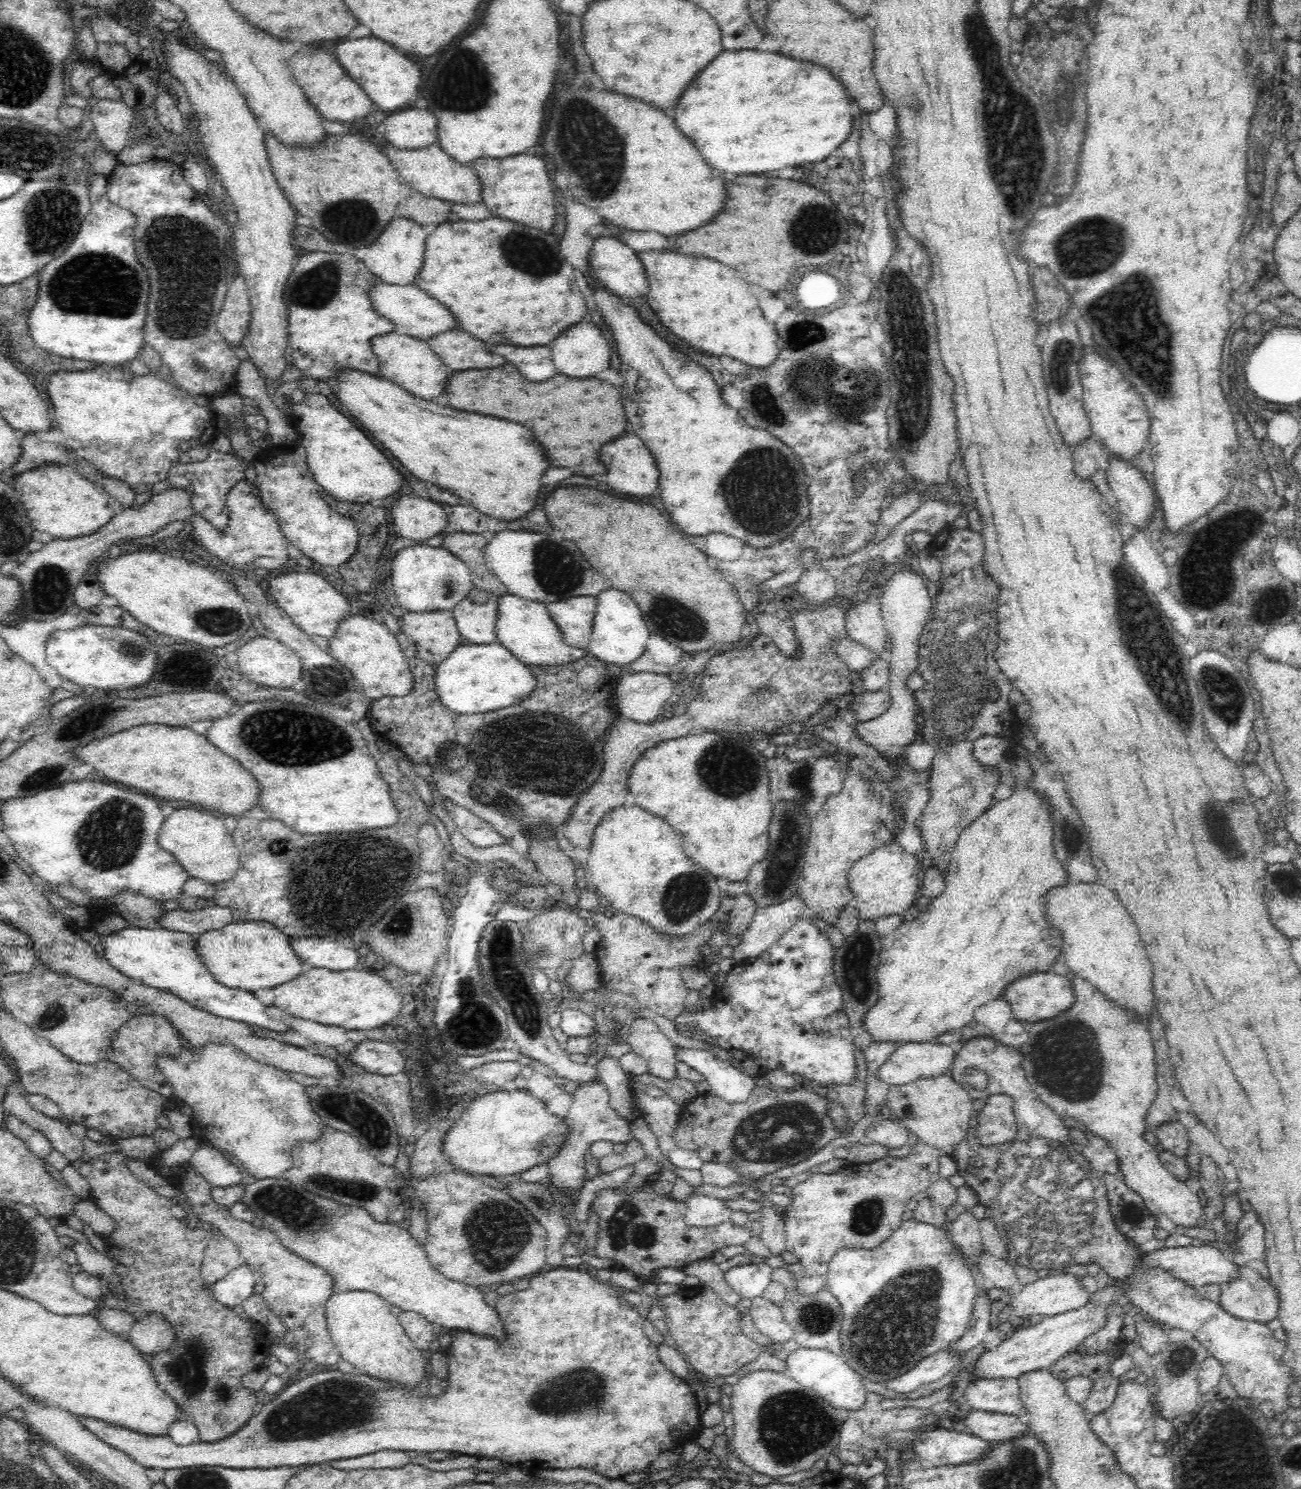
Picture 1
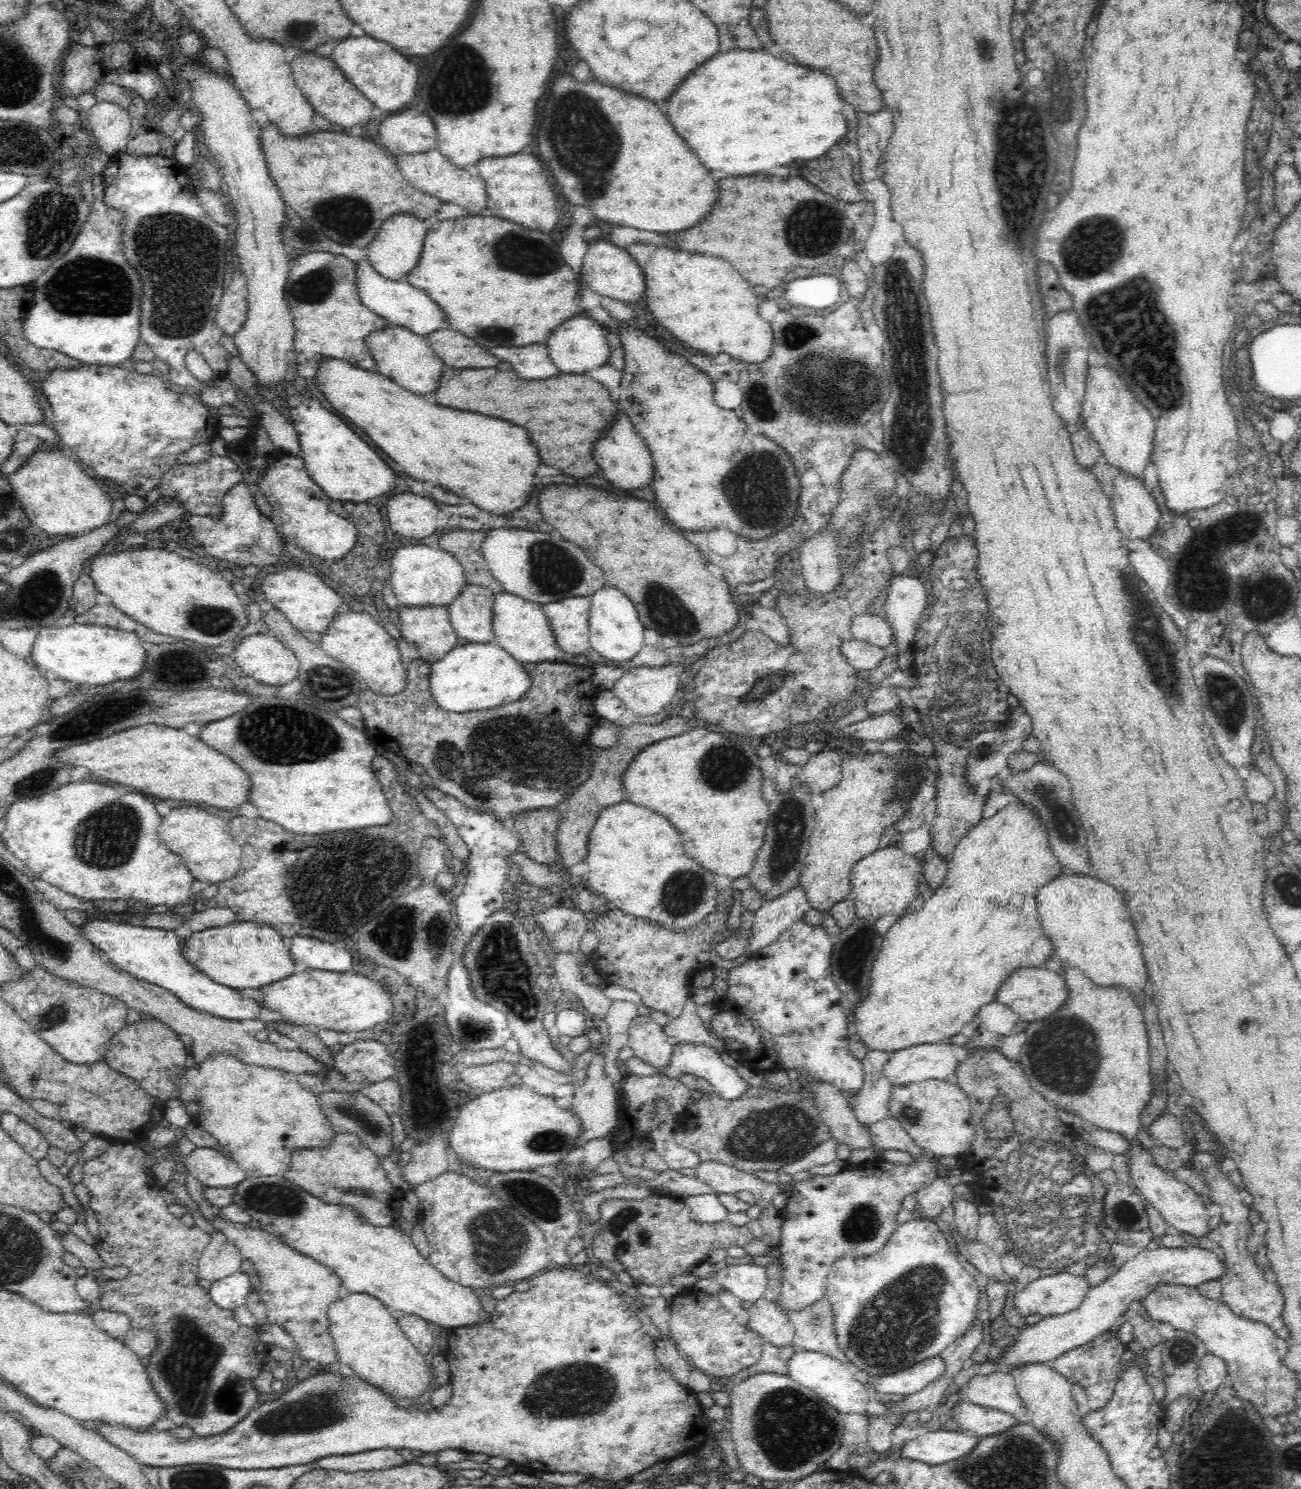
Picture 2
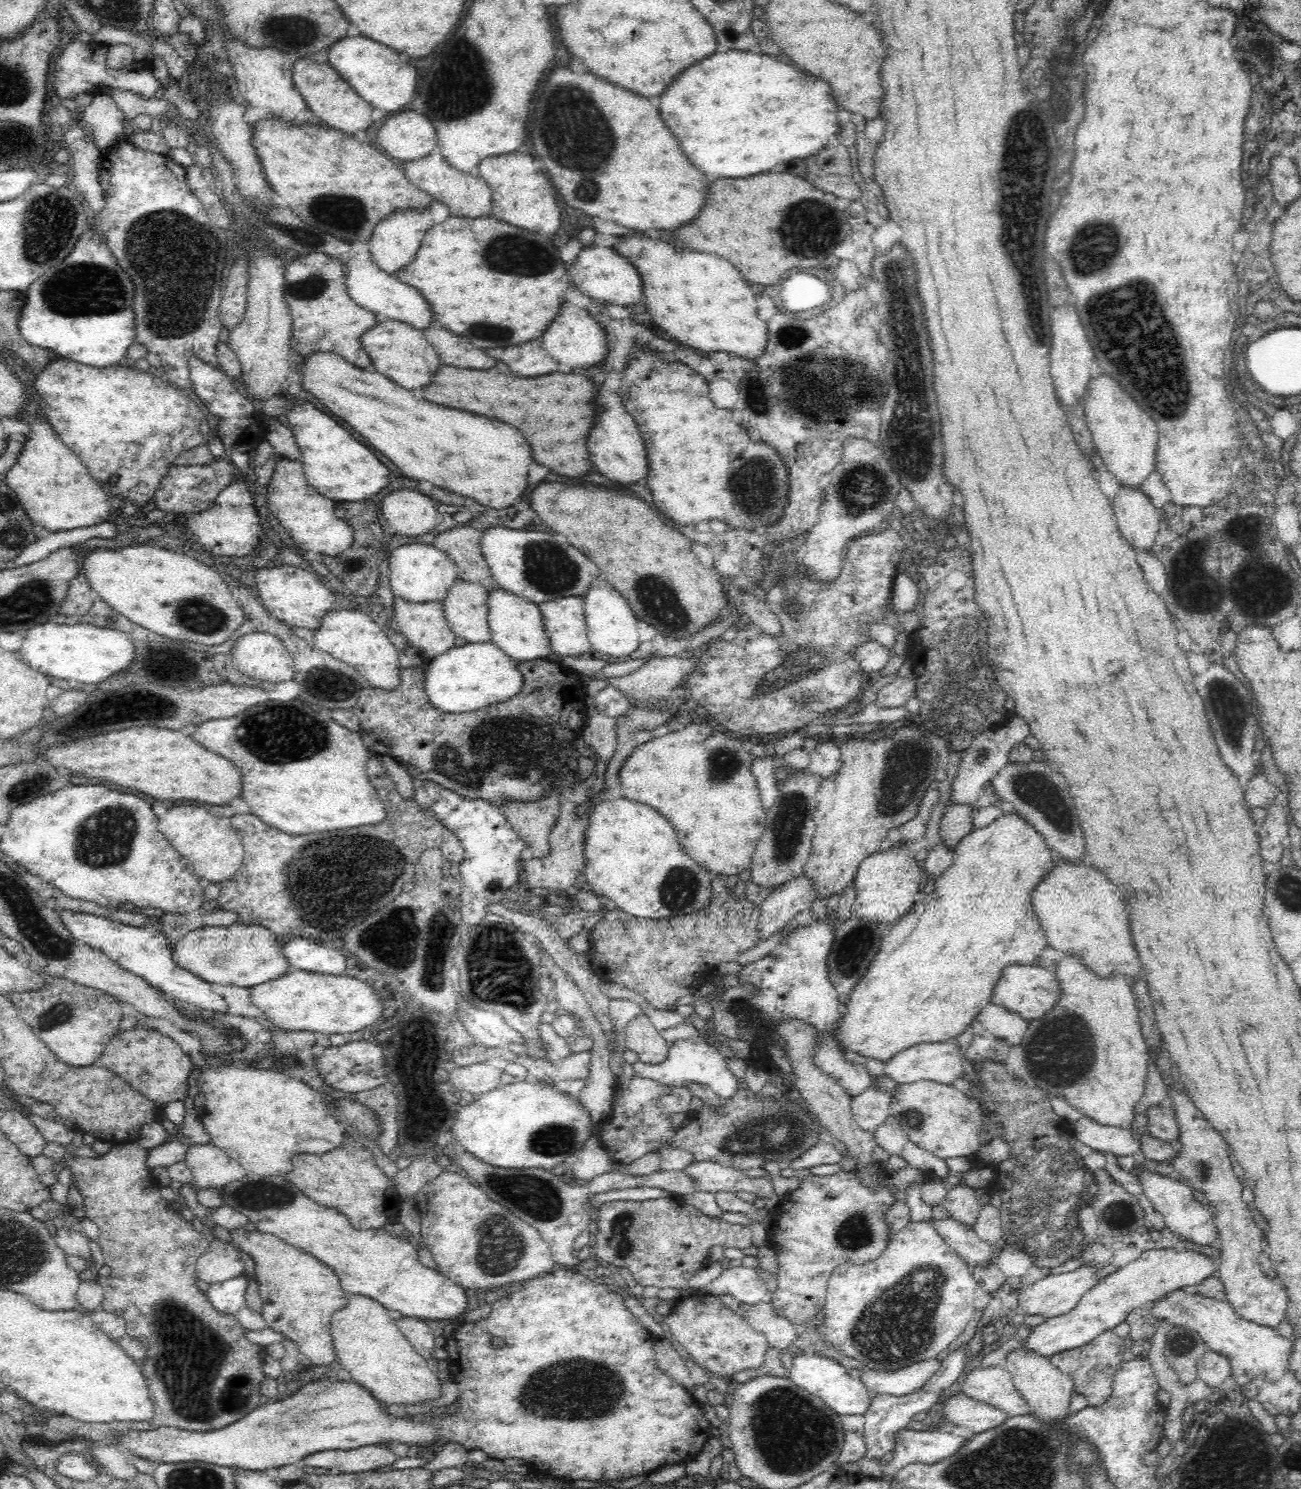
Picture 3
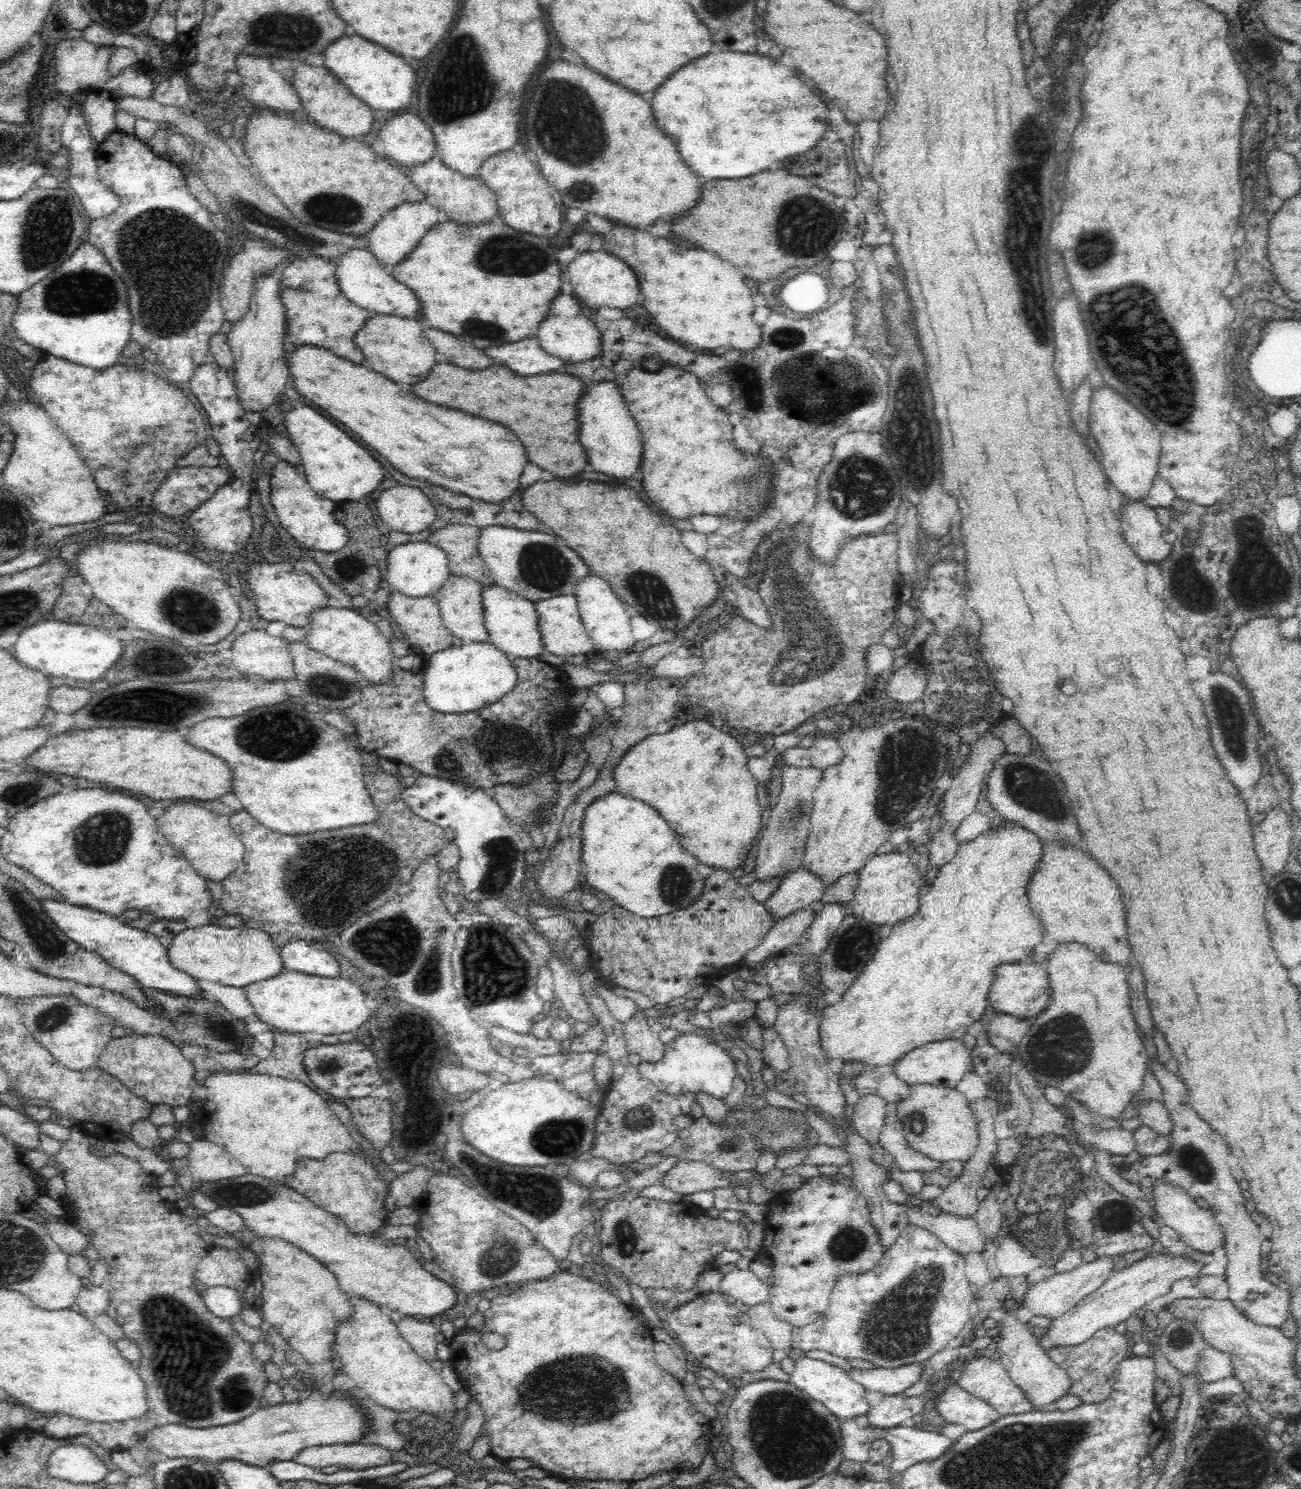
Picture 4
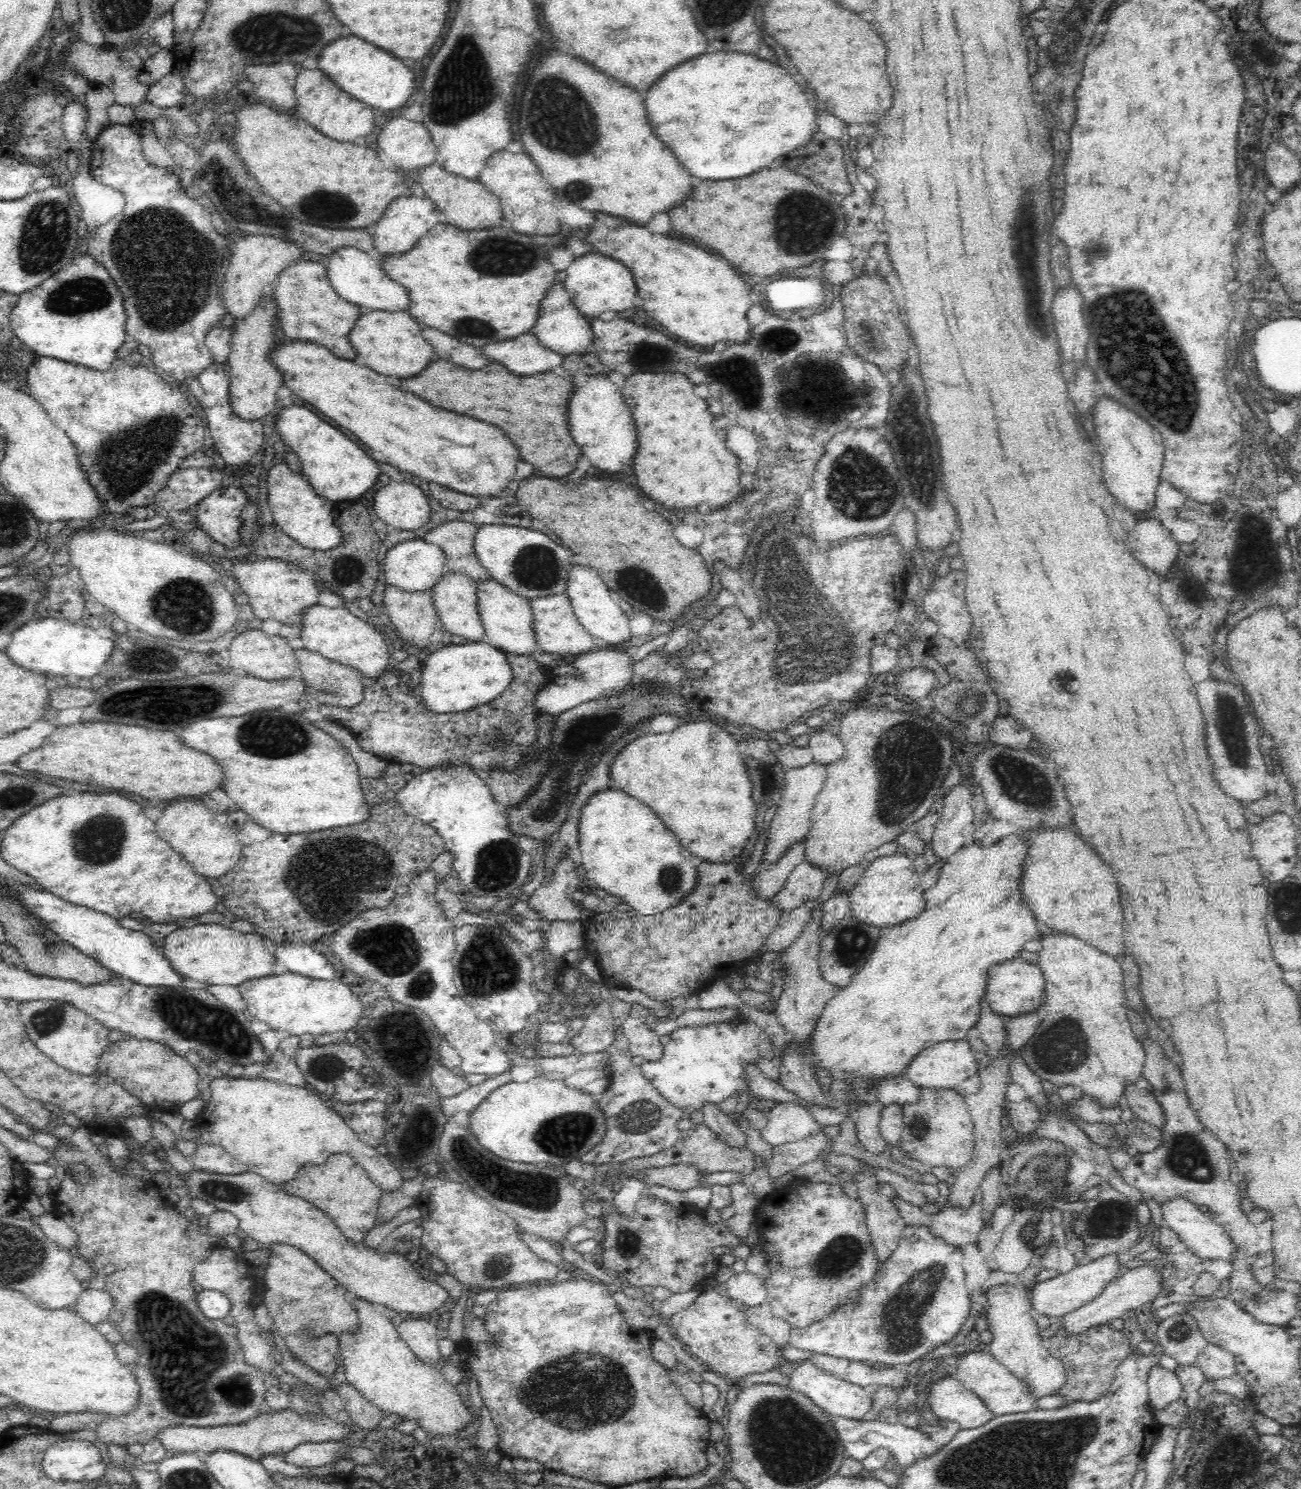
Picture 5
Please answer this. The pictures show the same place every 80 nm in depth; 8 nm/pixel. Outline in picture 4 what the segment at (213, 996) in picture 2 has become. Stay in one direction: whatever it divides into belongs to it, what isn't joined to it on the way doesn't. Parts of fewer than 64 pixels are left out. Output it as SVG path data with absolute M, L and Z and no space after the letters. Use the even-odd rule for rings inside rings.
M40 899L43 912L66 937L76 942L83 950L98 954L109 966L134 977L141 987L165 990L172 994L200 998L202 991L188 974L171 966L167 950L159 938L146 930L125 926L121 919L91 910L87 907L70 905L57 899Z

